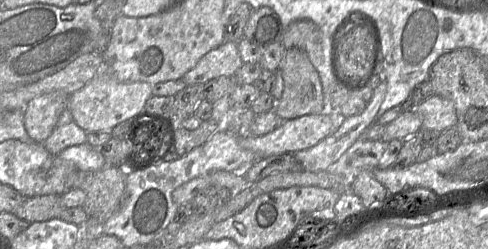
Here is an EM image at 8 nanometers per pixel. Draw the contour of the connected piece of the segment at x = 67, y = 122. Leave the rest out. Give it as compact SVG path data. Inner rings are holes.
M66 107L58 119L57 126L43 145L49 153L57 156L67 147L84 144L86 141L86 132L73 121L72 115Z

